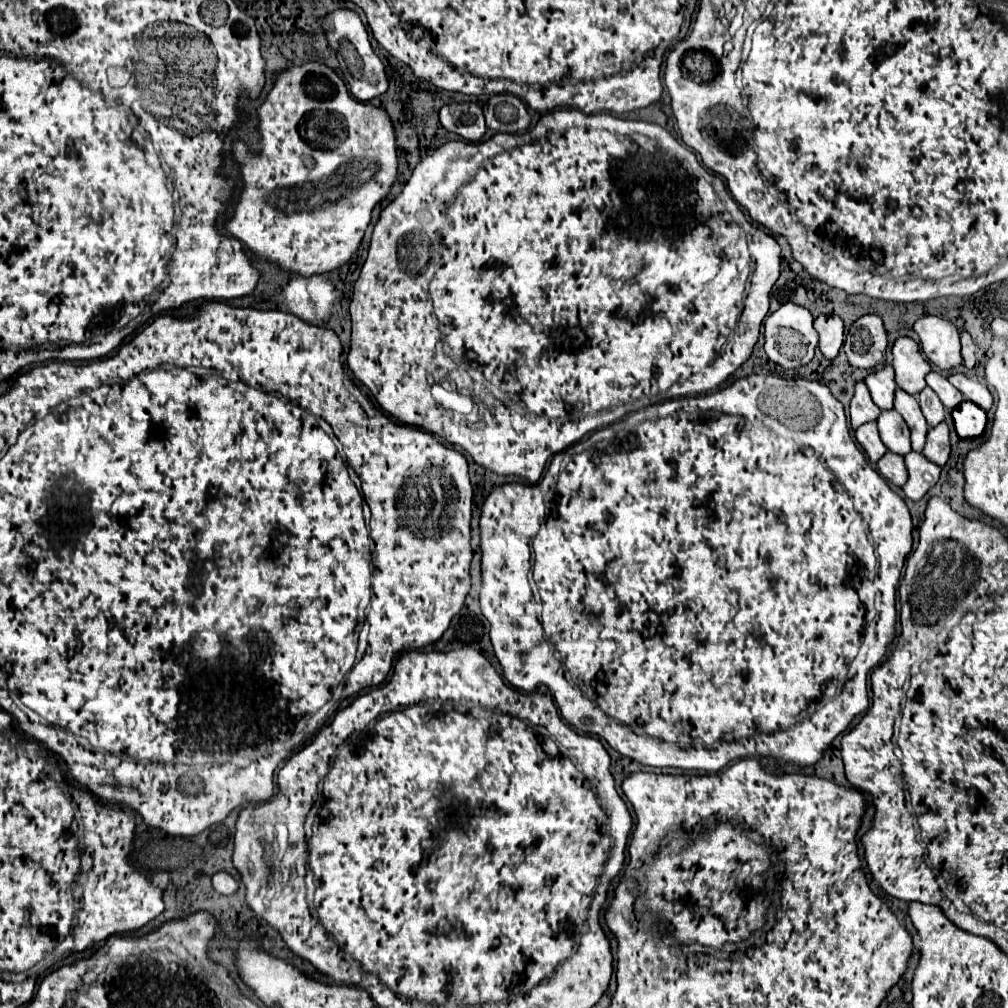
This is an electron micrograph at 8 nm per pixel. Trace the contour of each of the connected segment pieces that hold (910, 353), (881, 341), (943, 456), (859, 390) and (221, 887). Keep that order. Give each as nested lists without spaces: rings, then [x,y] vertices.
[[[902,336],[894,342],[892,366],[896,370],[896,384],[908,394],[918,394],[926,386],[924,376],[932,370],[918,344],[908,336]]]
[[[876,314],[860,316],[848,330],[844,340],[844,352],[848,362],[856,368],[876,368],[884,362],[888,348],[886,330],[882,318]]]
[[[940,422],[936,428],[928,430],[922,454],[928,460],[936,462],[938,466],[946,464],[946,460],[950,456],[950,438],[948,438],[948,426],[946,426],[946,422]]]
[[[856,382],[854,384],[854,396],[850,402],[850,420],[852,420],[852,428],[856,430],[858,426],[876,420],[880,414],[880,408],[872,402],[870,392],[866,388],[864,382]]]
[[[216,872],[214,876],[212,876],[212,886],[214,886],[214,890],[216,892],[220,892],[220,894],[234,894],[236,890],[238,890],[238,882],[228,874],[228,872]]]

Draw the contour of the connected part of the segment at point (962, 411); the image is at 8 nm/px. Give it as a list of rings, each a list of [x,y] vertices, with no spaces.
[[[964,400],[956,412],[952,412],[954,426],[960,438],[976,438],[986,428],[986,412],[982,408],[976,408],[976,404]]]

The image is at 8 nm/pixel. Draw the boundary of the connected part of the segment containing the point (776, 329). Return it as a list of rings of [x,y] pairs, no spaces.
[[[792,302],[782,304],[772,316],[768,316],[768,320],[764,324],[764,328],[766,328],[764,330],[764,336],[766,336],[764,350],[766,350],[768,358],[772,362],[784,366],[786,370],[808,364],[814,358],[814,350],[818,346],[818,334],[814,330],[812,322],[814,322],[814,318],[806,308],[792,304]]]

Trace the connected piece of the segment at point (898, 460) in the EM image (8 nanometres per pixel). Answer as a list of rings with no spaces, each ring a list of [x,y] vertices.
[[[886,452],[878,462],[876,462],[880,474],[884,478],[888,478],[892,484],[896,486],[902,486],[908,478],[908,472],[906,472],[906,466],[904,466],[904,458],[900,454],[894,454],[894,452]]]

